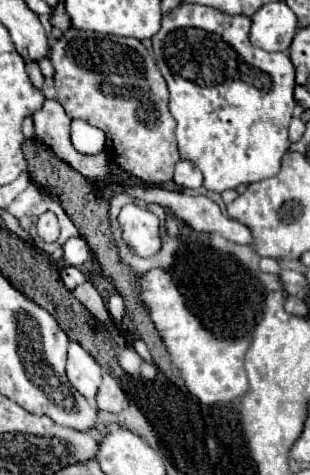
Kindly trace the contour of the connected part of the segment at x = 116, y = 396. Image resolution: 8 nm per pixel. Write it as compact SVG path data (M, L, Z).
M103 373L103 383L97 391L97 407L109 413L119 413L127 407L127 395L121 389L119 381L113 379L109 373Z

